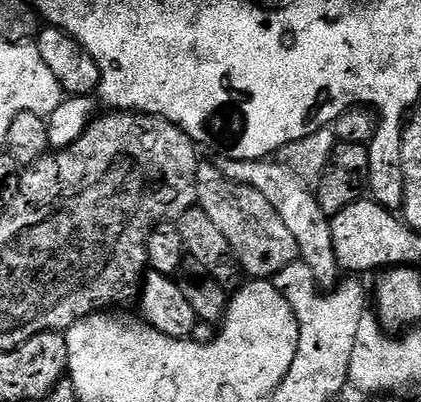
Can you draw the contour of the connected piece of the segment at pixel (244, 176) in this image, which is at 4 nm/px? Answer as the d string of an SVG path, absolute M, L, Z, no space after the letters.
M270 158L265 160L223 159L220 167L222 173L229 180L235 180L238 184L247 184L260 190L260 194L264 194L264 198L268 198L268 202L272 202L272 210L276 210L276 214L280 214L280 222L284 222L284 226L288 226L292 238L296 238L301 263L306 264L308 270L312 270L318 285L333 286L339 283L340 269L336 254L333 252L330 234L331 221L322 213L317 195L307 185L300 183L284 165Z

